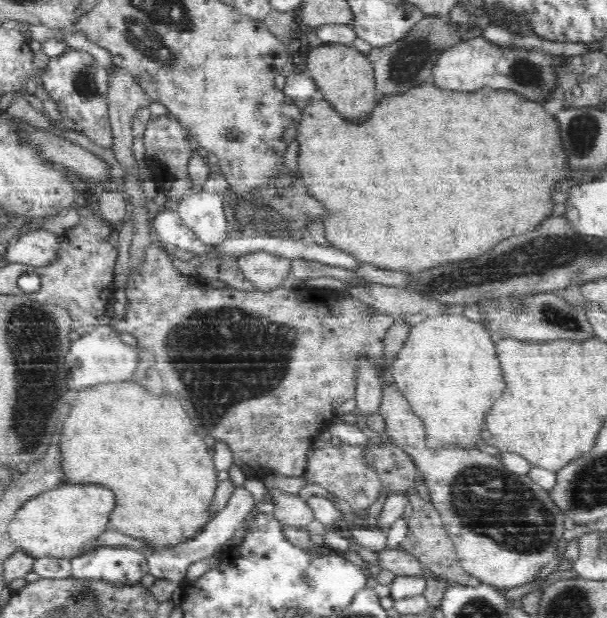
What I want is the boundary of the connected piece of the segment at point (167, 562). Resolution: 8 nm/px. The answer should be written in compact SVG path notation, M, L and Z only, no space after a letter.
M243 487L237 488L231 495L225 509L215 513L215 517L211 519L210 523L206 526L206 529L193 540L183 542L178 547L173 547L173 549L148 552L146 554L146 560L149 573L154 575L157 580L165 579L179 583L186 577L189 565L193 565L195 561L201 561L201 559L213 556L225 542L229 541L229 539L235 535L235 531L237 531L237 527L239 527L241 523L246 523L250 520L250 513L255 507L256 505L251 491L246 490Z

